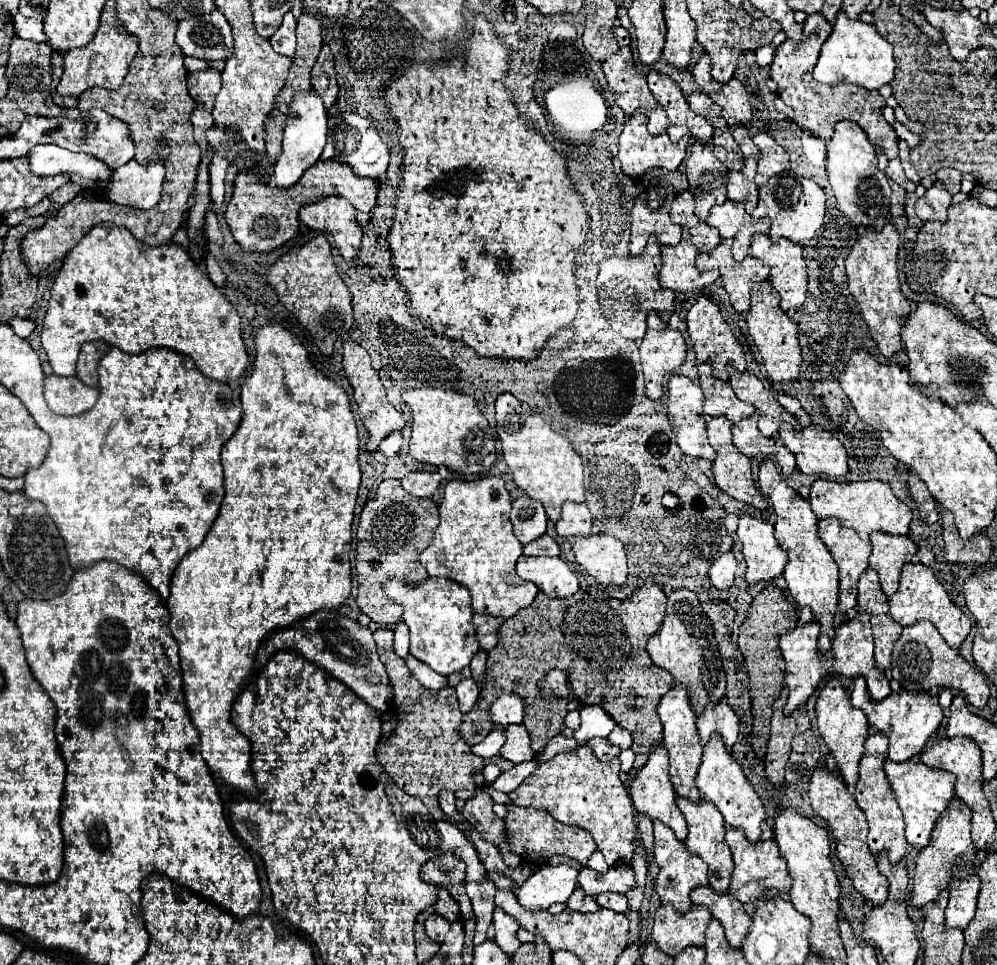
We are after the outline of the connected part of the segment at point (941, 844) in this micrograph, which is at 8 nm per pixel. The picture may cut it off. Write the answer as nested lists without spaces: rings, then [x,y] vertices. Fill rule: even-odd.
[[[953,797],[949,807],[941,813],[941,819],[937,819],[933,827],[933,835],[929,837],[929,845],[921,849],[917,857],[917,867],[915,867],[915,877],[913,877],[913,897],[911,897],[913,907],[921,909],[925,903],[935,901],[941,889],[949,887],[951,903],[949,903],[945,925],[965,929],[975,915],[977,895],[981,889],[979,865],[981,861],[977,859],[977,849],[971,841],[971,811],[961,799]]]

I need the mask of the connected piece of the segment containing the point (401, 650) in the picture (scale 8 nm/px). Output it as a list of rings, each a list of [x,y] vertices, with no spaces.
[[[401,621],[401,623],[397,623],[397,627],[395,627],[395,653],[401,657],[401,659],[405,659],[407,657],[407,653],[409,653],[409,629],[405,627],[405,623]]]

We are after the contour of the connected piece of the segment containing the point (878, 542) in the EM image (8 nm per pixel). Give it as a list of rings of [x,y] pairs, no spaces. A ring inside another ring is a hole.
[[[873,533],[871,535],[873,553],[869,557],[869,565],[879,573],[881,587],[887,597],[891,597],[899,585],[899,573],[905,563],[909,563],[917,545],[905,535],[889,535],[889,533]]]

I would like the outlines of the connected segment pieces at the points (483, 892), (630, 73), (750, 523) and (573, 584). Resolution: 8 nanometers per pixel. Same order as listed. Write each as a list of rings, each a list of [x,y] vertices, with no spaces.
[[[487,879],[485,883],[465,883],[465,891],[473,903],[473,913],[477,919],[477,933],[475,943],[483,943],[487,939],[487,929],[491,925],[491,915],[495,909],[493,897],[495,897],[495,885]]]
[[[621,47],[617,53],[613,53],[611,57],[607,57],[603,61],[603,71],[607,75],[607,83],[609,83],[609,89],[611,93],[615,95],[615,103],[625,111],[625,115],[633,115],[637,111],[645,113],[647,119],[649,119],[649,131],[653,135],[661,135],[667,131],[667,115],[665,115],[665,109],[661,107],[661,103],[653,97],[653,93],[649,91],[647,87],[647,79],[645,75],[641,75],[637,69],[635,69],[635,63],[633,63],[633,55],[631,55],[631,49],[629,47]]]
[[[747,513],[739,515],[737,537],[743,546],[747,583],[769,583],[783,573],[787,553],[773,537],[773,523]]]
[[[525,557],[517,561],[517,575],[533,581],[549,597],[569,597],[579,591],[577,575],[559,557]]]

